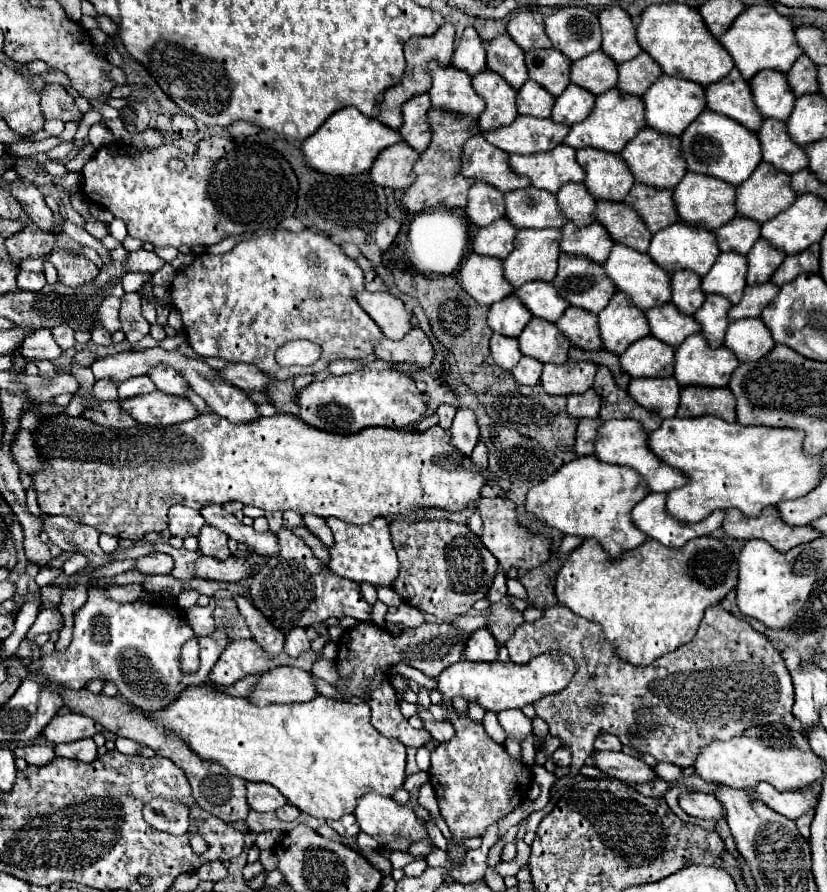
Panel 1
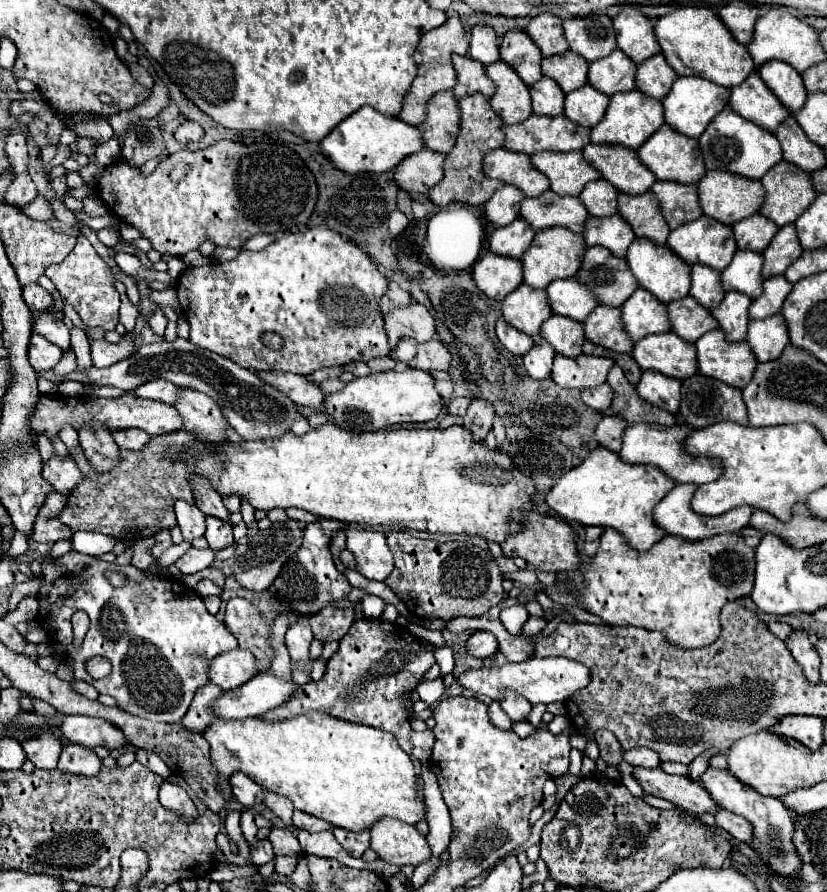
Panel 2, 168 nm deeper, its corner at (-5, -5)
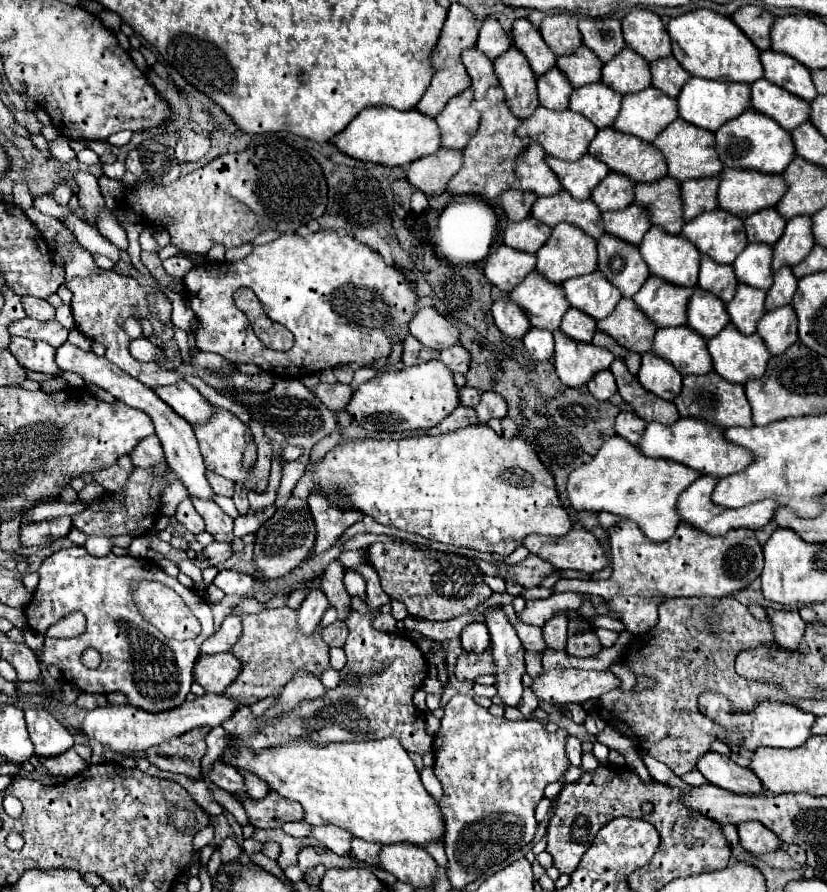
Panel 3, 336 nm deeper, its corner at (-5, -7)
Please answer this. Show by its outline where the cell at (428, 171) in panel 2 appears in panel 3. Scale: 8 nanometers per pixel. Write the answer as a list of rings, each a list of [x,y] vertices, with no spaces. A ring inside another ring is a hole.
[[[439,148],[437,152],[415,160],[407,170],[407,180],[413,188],[427,196],[439,196],[445,192],[449,178],[461,168],[461,150]]]

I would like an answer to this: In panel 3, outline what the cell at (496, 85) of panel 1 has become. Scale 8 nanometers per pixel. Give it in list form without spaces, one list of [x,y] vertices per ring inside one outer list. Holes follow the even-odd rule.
[[[509,48],[505,54],[501,54],[501,58],[493,62],[493,68],[513,116],[521,120],[529,118],[539,106],[539,102],[535,88],[537,78],[525,62],[525,56],[521,56],[517,48]]]

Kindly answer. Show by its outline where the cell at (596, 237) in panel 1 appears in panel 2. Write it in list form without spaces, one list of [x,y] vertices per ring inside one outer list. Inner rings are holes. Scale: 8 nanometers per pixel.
[[[613,214],[609,218],[589,218],[585,224],[585,242],[587,246],[605,246],[615,256],[625,256],[625,250],[635,240],[629,224],[621,218],[621,214]]]

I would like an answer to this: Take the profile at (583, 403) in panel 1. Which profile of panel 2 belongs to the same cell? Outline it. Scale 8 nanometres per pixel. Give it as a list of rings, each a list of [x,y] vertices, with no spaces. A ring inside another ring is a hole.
[[[603,382],[597,388],[583,390],[583,402],[589,404],[593,410],[597,408],[599,412],[605,412],[611,406],[611,400],[613,400],[613,388],[607,382]]]

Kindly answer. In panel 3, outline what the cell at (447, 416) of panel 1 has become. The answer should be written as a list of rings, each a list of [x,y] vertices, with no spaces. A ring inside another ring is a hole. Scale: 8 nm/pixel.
[[[461,388],[459,390],[459,400],[461,400],[461,406],[465,408],[473,408],[481,398],[481,390],[477,388]]]

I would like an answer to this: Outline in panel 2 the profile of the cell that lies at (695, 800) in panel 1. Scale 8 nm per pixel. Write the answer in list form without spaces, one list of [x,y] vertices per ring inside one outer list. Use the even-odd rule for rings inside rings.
[[[719,810],[717,814],[715,814],[715,820],[717,820],[717,824],[723,828],[723,830],[727,830],[733,838],[737,838],[739,842],[743,842],[743,844],[749,844],[751,842],[751,838],[753,838],[753,828],[749,826],[749,822],[745,820],[745,818],[741,818],[741,816],[737,816],[737,814],[733,814],[733,812],[729,812],[729,810]]]

